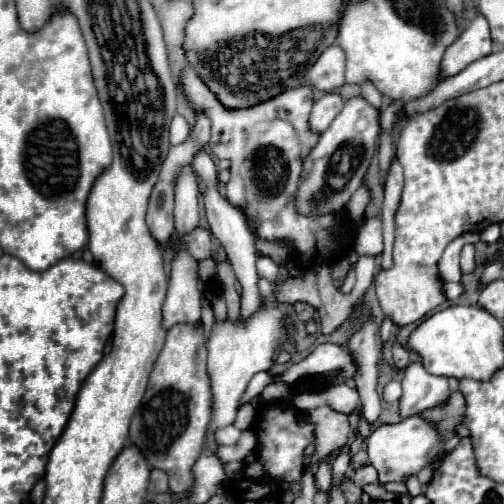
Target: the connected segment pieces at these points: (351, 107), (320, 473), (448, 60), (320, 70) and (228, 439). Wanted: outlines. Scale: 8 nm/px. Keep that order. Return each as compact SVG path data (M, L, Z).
M352 97L336 115L332 125L320 135L318 145L304 159L304 173L296 193L296 209L304 215L342 211L360 187L380 141L380 111L364 97Z
M332 451L330 455L326 455L324 463L318 467L316 475L314 475L314 481L316 481L316 489L324 495L330 493L330 487L332 487L332 463L334 459L338 457L338 451Z
M476 15L462 31L462 35L448 47L442 59L442 75L444 77L456 75L472 61L478 61L480 57L486 57L490 53L492 53L492 39L488 21L484 21L482 15Z
M330 45L308 71L310 85L320 91L334 91L344 85L344 51L340 45Z
M228 425L216 433L216 439L220 445L236 445L236 441L240 439L240 429L236 429L234 425Z

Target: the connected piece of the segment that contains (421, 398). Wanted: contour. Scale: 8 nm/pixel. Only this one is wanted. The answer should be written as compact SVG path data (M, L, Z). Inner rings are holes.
M414 361L406 367L402 379L404 395L400 399L400 415L412 417L424 409L444 403L450 395L448 379L430 375L420 361Z

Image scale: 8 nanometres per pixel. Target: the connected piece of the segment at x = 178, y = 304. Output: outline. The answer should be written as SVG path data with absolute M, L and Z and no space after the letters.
M178 251L178 257L172 263L168 293L162 307L162 327L170 329L172 325L180 325L180 323L202 325L200 309L202 309L202 285L198 283L198 261L188 251Z

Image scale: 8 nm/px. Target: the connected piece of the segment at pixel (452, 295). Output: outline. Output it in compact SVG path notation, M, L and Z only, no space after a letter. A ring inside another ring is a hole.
M460 281L458 283L442 283L442 293L446 295L446 299L454 301L464 293L464 285Z

